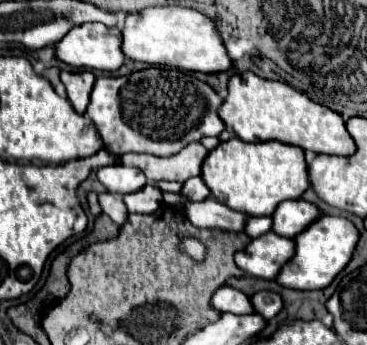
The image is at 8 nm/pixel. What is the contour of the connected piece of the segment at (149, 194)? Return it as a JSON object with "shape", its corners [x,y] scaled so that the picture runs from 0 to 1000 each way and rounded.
{"shape":[[[395,536],[384,554],[341,565],[335,583],[341,583],[351,617],[422,617],[439,600],[444,571],[439,571],[433,548]]]}

